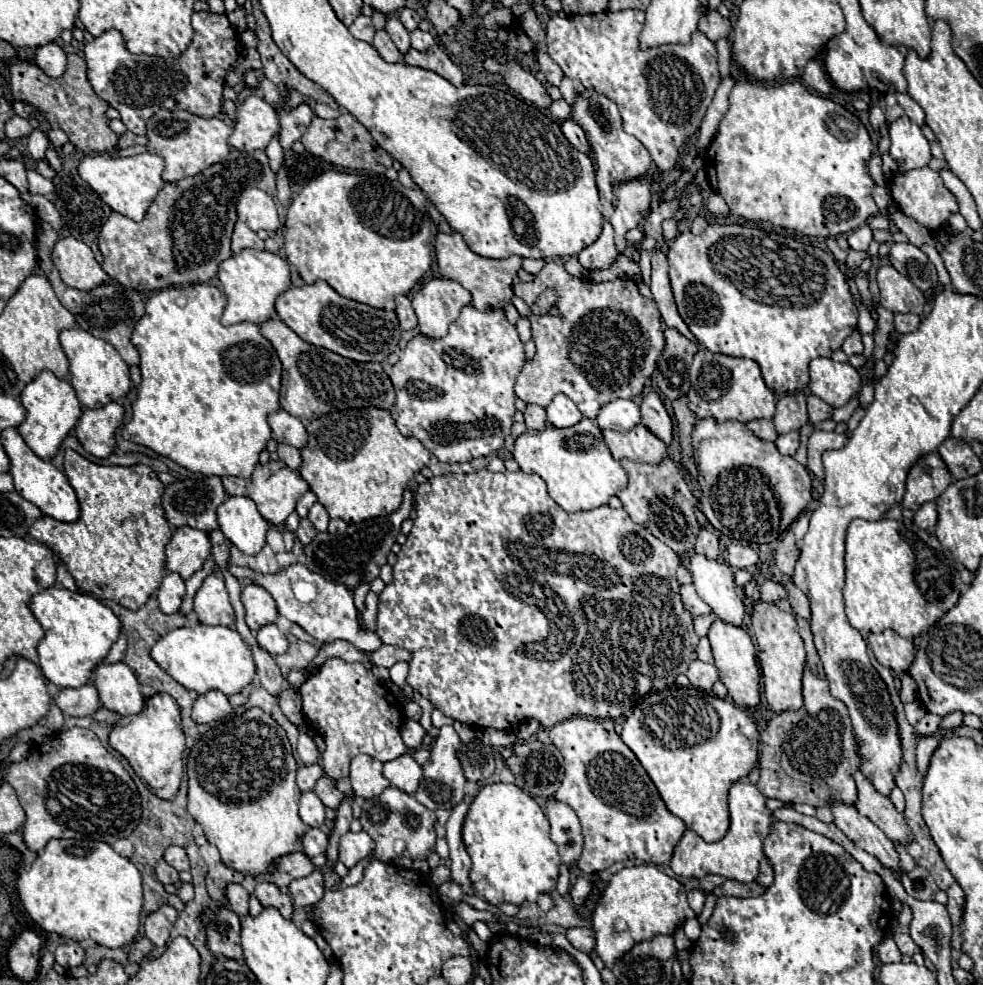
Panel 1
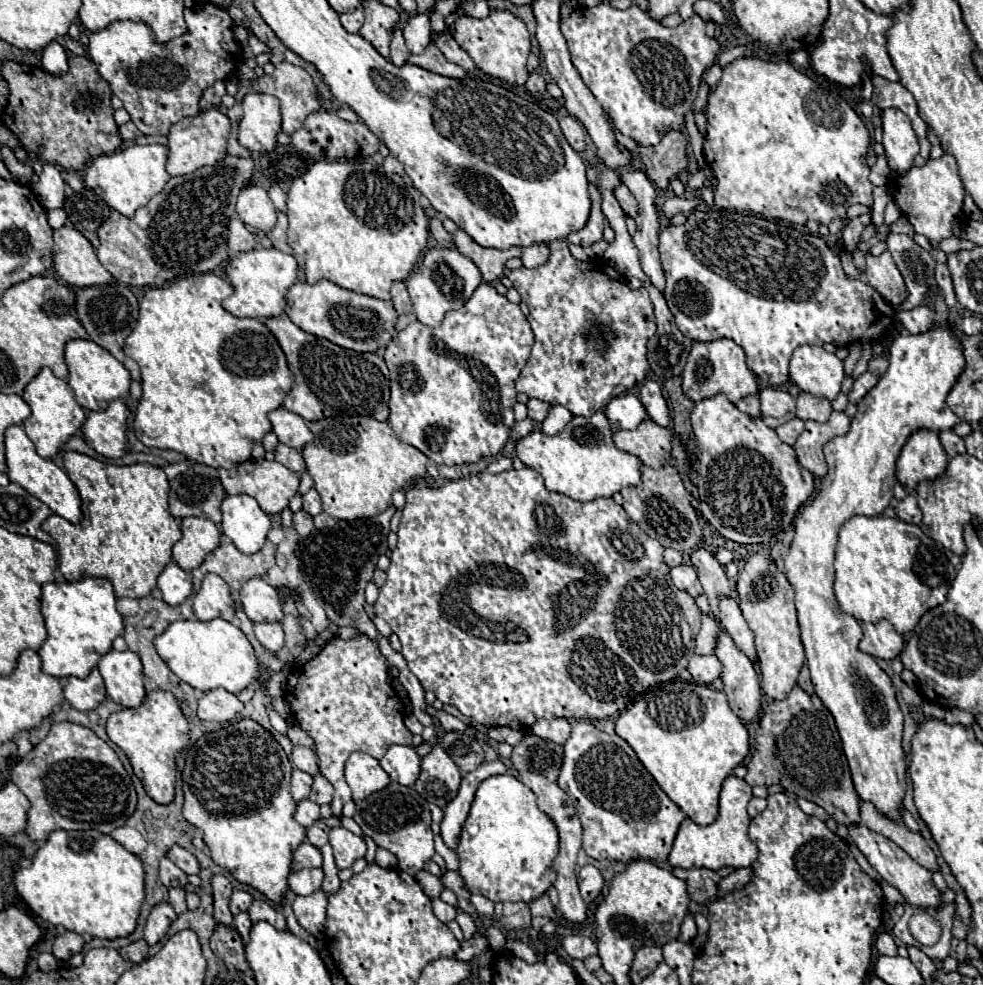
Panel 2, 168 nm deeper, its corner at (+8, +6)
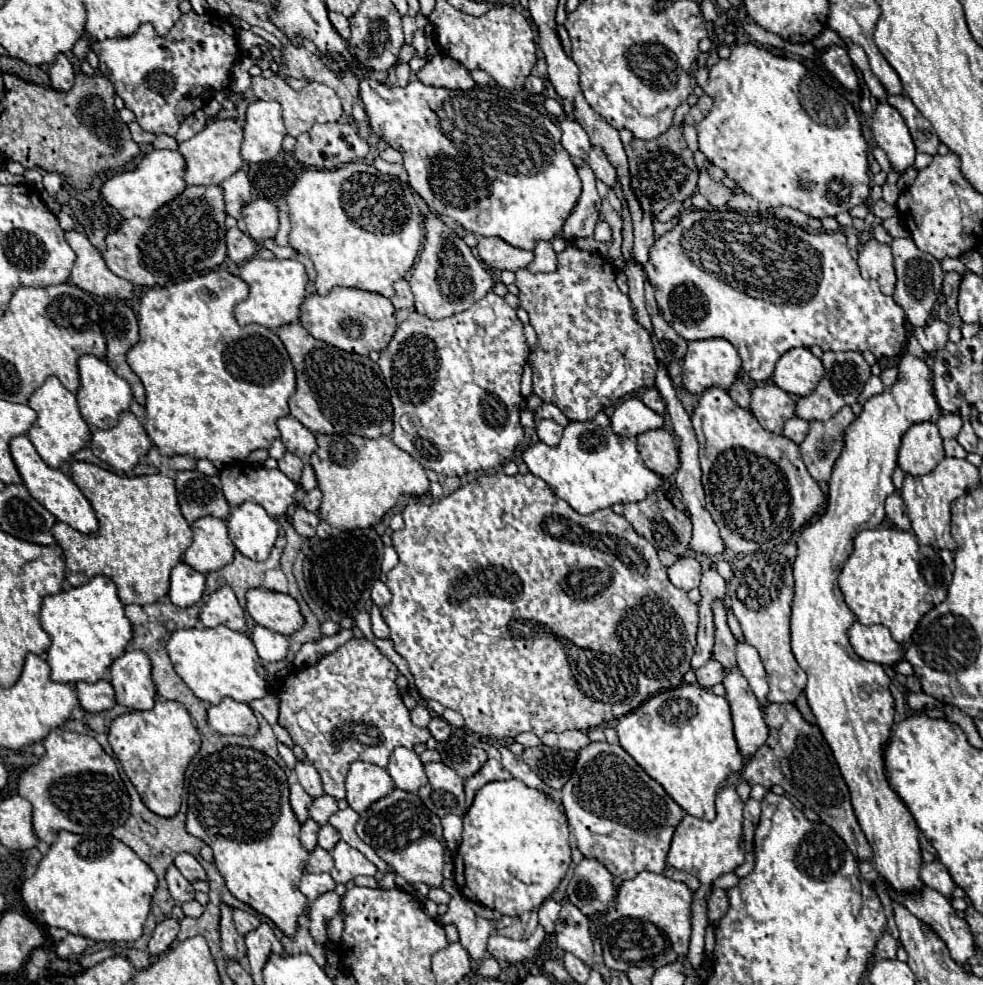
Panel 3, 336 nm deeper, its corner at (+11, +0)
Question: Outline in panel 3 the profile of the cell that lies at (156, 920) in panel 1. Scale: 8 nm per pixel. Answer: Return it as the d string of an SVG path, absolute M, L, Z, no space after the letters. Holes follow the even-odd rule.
M167 917L167 919L159 921L157 927L155 927L155 931L153 931L153 935L151 935L147 951L151 955L161 955L163 951L169 949L169 945L177 937L177 933L179 933L179 923L173 917Z

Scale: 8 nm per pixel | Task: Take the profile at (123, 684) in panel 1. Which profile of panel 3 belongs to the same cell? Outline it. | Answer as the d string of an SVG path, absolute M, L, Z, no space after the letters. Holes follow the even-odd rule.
M129 649L109 667L115 701L131 711L151 709L155 703L155 685L151 679L151 663L143 651Z

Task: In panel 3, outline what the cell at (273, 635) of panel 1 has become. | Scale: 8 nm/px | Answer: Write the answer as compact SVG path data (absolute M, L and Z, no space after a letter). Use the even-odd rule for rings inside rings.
M259 625L253 627L251 641L263 661L281 661L281 659L285 659L287 651L289 651L289 641L285 635L269 631Z

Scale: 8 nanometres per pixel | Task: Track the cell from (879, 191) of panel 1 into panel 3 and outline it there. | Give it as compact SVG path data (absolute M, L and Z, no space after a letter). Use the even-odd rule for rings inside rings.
M875 201L875 203L871 205L871 209L873 209L875 217L879 217L879 219L887 219L887 217L897 215L897 209L891 207L891 205L887 205L885 201Z

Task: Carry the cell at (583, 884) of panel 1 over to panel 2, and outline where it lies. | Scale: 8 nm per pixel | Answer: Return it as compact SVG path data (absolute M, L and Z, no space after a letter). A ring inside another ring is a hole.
M584 865L578 873L578 887L580 887L580 893L582 893L584 901L590 903L602 893L604 877L594 865Z

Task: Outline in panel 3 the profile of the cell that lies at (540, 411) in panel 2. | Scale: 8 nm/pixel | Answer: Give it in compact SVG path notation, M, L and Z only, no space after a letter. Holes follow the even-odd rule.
M543 403L537 411L535 411L535 421L539 423L539 421L543 421L543 419L551 419L551 421L557 421L559 425L567 425L569 423L569 419L553 405L553 403Z

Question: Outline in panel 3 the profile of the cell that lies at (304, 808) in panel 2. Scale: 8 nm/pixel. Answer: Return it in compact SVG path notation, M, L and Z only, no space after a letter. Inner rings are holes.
M309 817L303 825L301 825L301 843L305 845L307 851L313 851L317 845L317 833L319 833L319 825Z

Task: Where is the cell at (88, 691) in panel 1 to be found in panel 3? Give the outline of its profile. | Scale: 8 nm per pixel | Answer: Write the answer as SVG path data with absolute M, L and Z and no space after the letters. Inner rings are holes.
M101 679L95 683L83 683L79 681L75 685L77 695L79 695L79 703L87 713L101 713L107 711L115 705L115 693L109 681Z

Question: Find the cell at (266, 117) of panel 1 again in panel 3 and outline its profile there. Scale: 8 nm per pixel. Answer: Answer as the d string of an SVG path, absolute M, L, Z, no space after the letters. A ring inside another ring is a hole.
M255 101L247 107L241 155L249 163L273 159L281 151L285 125L277 101Z

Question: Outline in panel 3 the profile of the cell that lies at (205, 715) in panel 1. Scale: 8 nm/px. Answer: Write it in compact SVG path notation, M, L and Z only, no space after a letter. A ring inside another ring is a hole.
M225 697L219 705L209 707L207 723L221 735L253 735L257 731L257 719L251 707L231 697Z

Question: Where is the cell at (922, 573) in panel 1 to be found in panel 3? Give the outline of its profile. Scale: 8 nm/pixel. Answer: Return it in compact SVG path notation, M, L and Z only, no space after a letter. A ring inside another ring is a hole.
M867 529L861 531L853 541L853 553L845 561L839 573L839 589L847 607L855 613L857 621L863 625L885 625L897 643L911 639L921 617L935 605L943 603L947 597L947 587L951 583L951 571L939 557L939 553L929 545L919 545L917 537L901 529Z

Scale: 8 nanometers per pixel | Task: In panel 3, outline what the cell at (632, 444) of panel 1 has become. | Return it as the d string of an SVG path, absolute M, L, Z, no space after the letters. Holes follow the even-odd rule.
M653 429L637 437L637 449L653 473L671 477L679 465L677 441L665 429Z

